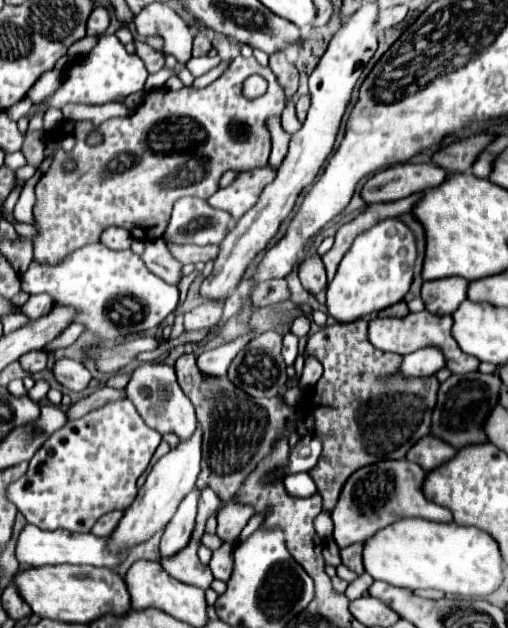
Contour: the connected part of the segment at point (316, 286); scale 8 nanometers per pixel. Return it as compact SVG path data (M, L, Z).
M314 254L314 256L308 256L306 260L302 260L300 268L298 268L298 278L310 294L318 294L322 288L326 288L328 282L326 282L326 270L324 270L322 258L318 254Z

